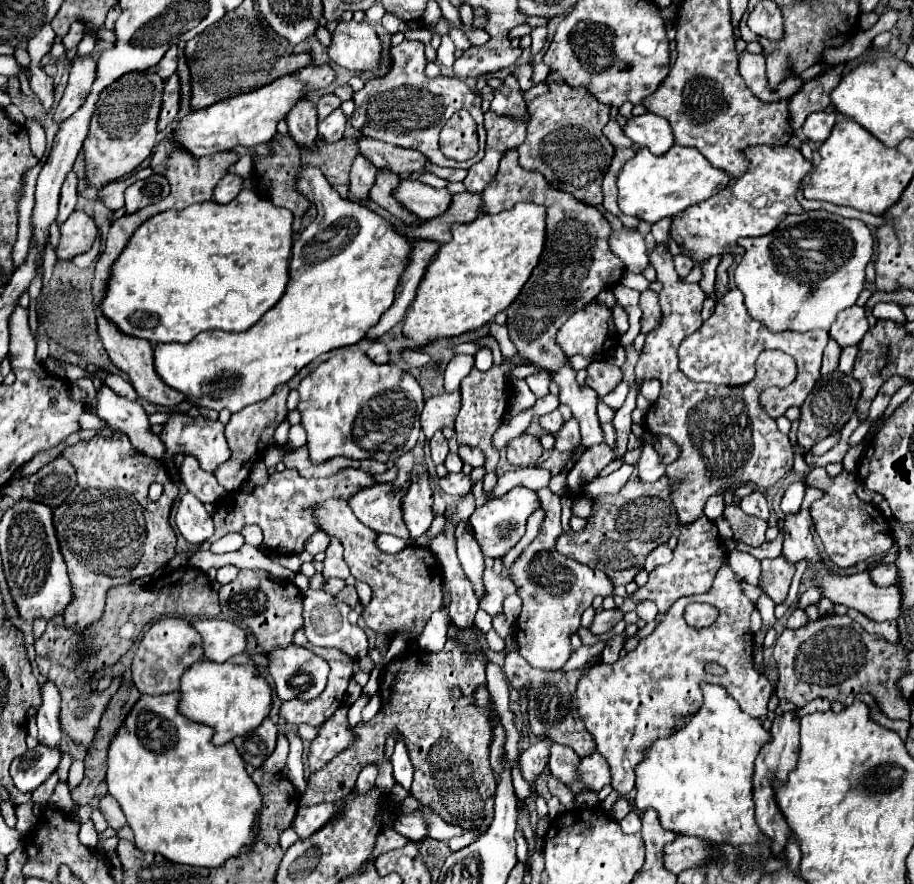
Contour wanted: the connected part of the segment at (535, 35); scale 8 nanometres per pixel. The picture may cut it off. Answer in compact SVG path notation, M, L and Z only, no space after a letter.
M540 26L540 28L534 28L532 30L532 46L530 46L530 62L532 62L532 58L542 50L542 46L544 46L544 42L546 42L546 26Z

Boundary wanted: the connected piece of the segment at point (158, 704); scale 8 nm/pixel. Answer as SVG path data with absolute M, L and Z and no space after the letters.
M178 692L172 694L160 694L160 696L142 696L136 706L134 712L128 714L122 730L118 732L118 738L114 738L112 746L110 746L110 754L108 754L108 774L106 774L106 784L108 784L108 792L120 802L120 808L126 816L128 826L134 832L134 844L138 850L142 852L158 852L162 854L166 860L174 862L174 864L186 864L186 866L196 866L196 868L220 868L226 864L228 858L238 858L242 852L252 850L254 842L256 842L256 834L252 834L256 818L260 814L262 808L262 794L258 790L258 786L252 782L252 778L248 776L246 768L244 768L244 760L240 758L236 746L232 742L224 744L224 746L214 746L210 742L210 734L208 734L208 726L198 724L198 722L190 722L188 718L184 718L182 714L178 714Z

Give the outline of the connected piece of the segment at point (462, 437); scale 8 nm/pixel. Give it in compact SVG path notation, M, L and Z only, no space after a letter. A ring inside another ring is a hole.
M508 364L502 366L492 366L488 372L480 372L478 368L472 368L470 376L466 376L460 384L460 394L462 394L462 408L458 412L456 418L456 440L458 444L468 444L468 446L476 446L484 452L486 462L484 468L486 475L483 479L483 489L486 493L490 493L497 482L496 466L499 462L499 452L492 448L492 434L498 430L498 426L502 424L500 418L506 414L508 406L510 406L510 396L508 396L508 380L506 380L506 372L510 370Z

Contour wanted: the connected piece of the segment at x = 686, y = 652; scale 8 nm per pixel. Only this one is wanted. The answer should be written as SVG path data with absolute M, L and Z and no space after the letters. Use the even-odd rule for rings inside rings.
M722 566L712 588L706 594L686 596L674 602L656 630L642 638L640 644L620 658L616 664L592 666L578 684L578 712L586 730L596 740L596 750L610 766L610 786L626 796L634 790L634 768L646 756L650 742L674 734L682 728L690 716L702 706L700 682L712 682L726 686L728 694L738 702L740 710L752 718L764 718L768 712L768 700L772 696L772 684L764 674L758 674L752 666L754 634L750 630L750 614L754 602L740 590L738 578L730 566ZM690 602L714 604L720 612L716 622L708 628L692 628L684 620L684 608ZM706 662L716 662L726 668L722 676L710 676L704 672Z

